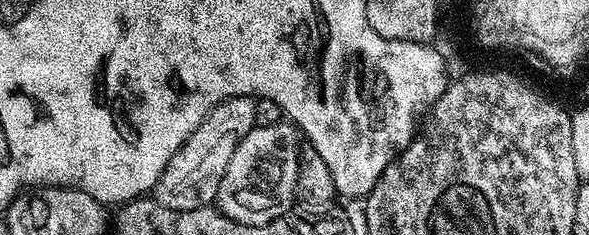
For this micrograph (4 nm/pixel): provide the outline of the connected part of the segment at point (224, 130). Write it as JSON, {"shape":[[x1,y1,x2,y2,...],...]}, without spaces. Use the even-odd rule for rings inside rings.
{"shape":[[241,94,226,98,211,108,210,115,188,136,186,143,176,151,172,160,158,178,152,189,154,201,173,210,195,210,211,203,218,194,218,184,226,171,226,162,232,160,239,144,255,129,256,108,253,97]]}

